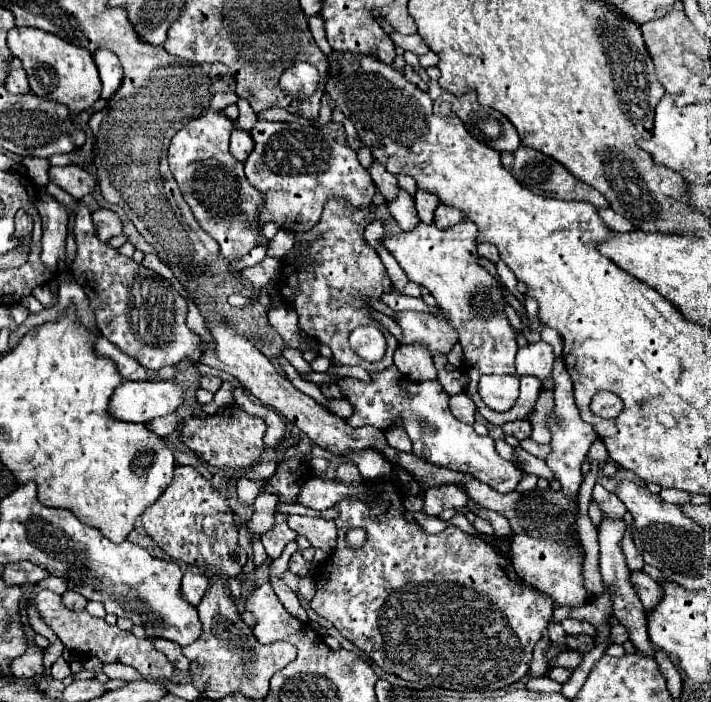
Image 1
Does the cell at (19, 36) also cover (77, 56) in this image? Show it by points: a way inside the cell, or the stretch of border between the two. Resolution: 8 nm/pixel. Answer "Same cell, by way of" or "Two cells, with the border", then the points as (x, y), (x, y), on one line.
Same cell, by way of (36, 49), (67, 50)

